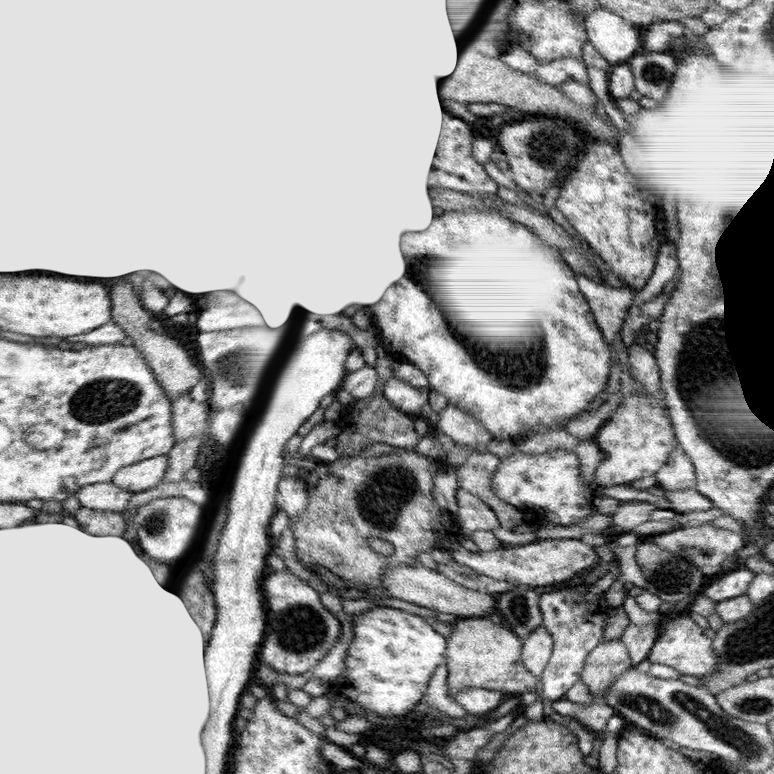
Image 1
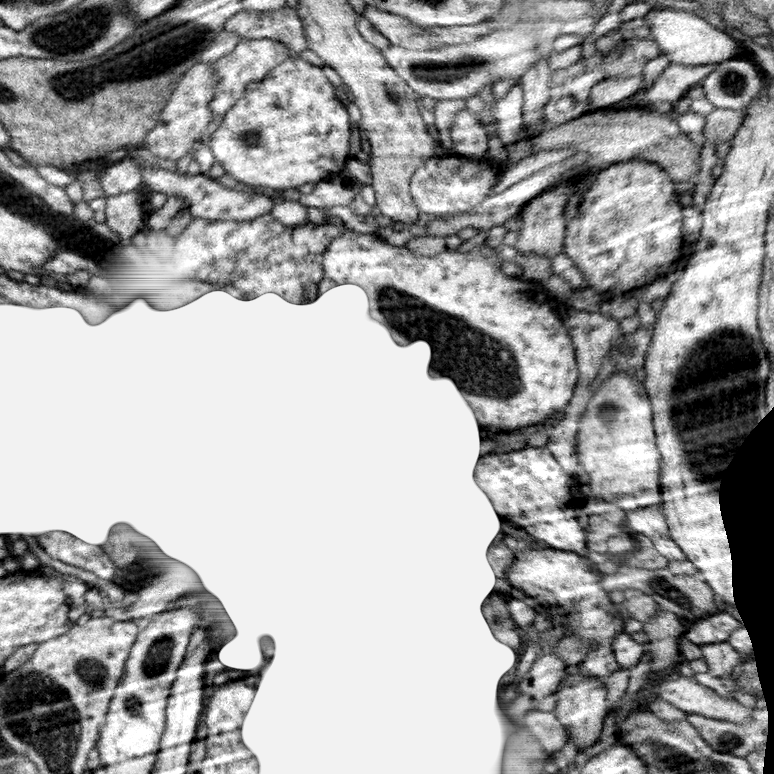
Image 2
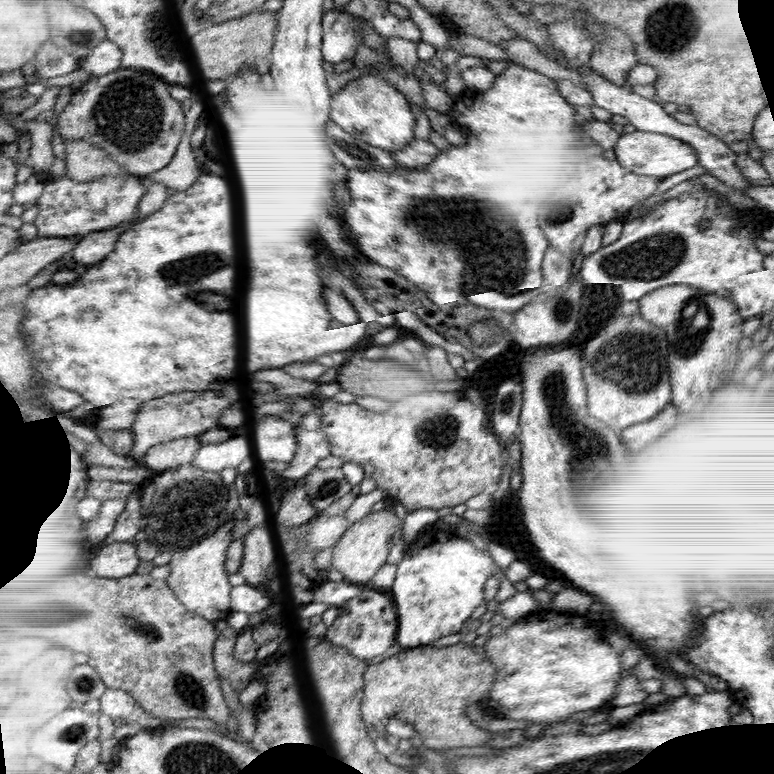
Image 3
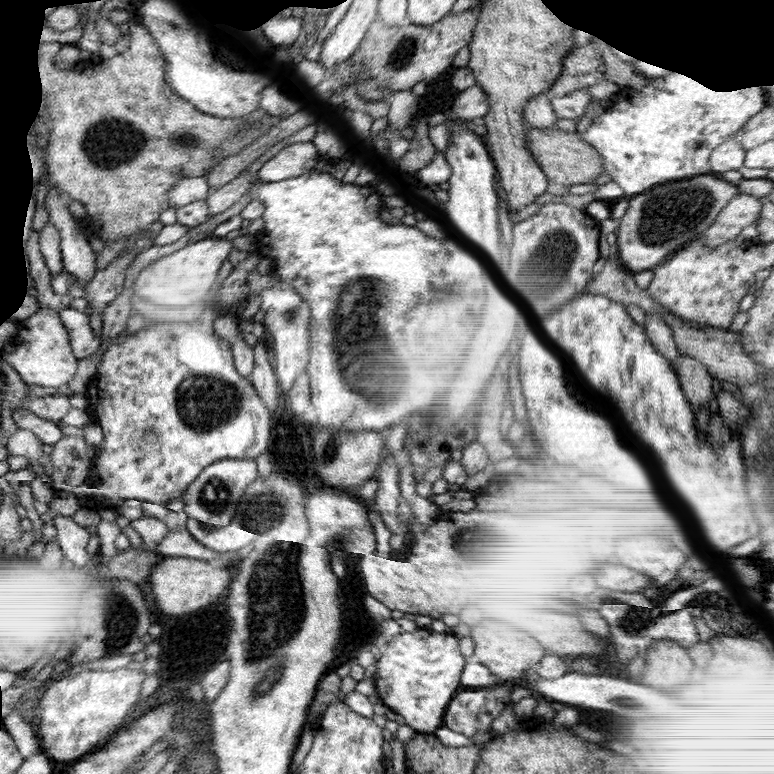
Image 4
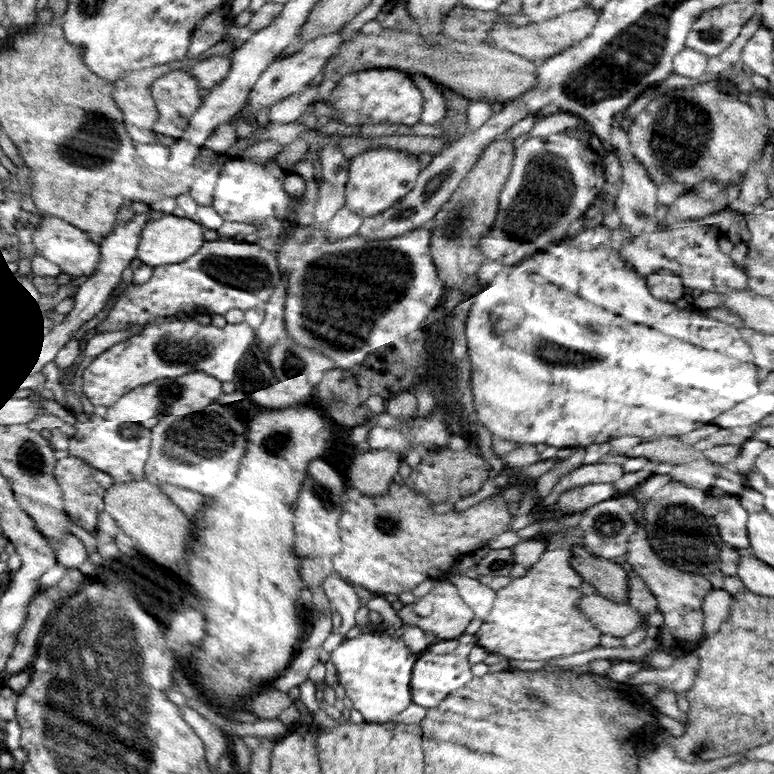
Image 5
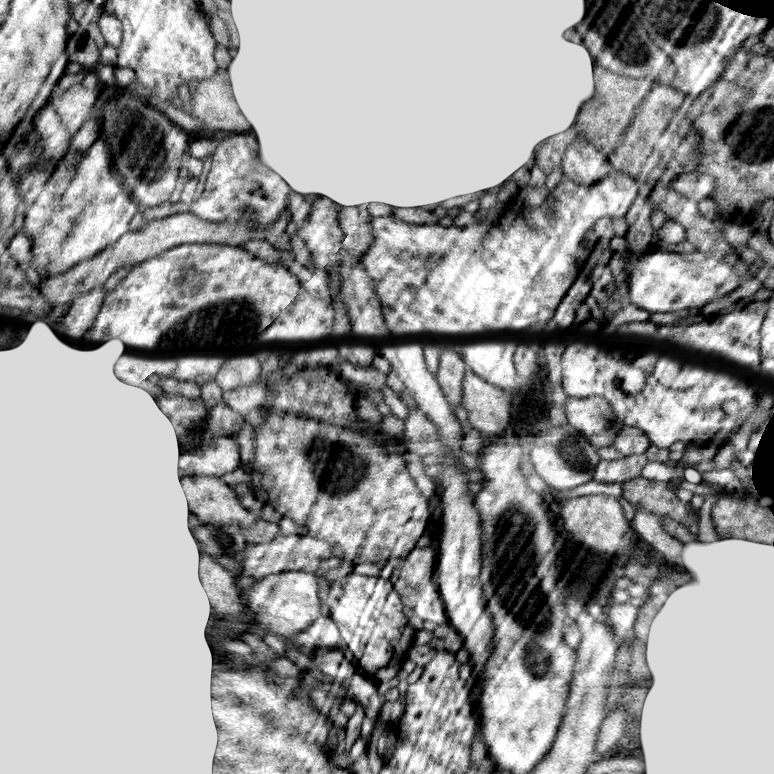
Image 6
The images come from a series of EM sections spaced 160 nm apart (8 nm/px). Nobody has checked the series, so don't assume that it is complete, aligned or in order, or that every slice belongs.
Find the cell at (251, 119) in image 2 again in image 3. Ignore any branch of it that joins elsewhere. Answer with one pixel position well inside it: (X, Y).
(374, 112)

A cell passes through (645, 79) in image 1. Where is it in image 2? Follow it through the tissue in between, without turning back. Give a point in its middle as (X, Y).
(734, 84)

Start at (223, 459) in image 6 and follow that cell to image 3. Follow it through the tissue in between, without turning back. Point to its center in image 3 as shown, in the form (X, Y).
(265, 439)

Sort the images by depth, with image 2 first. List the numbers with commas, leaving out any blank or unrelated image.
2, 1, 6, 4, 3, 5

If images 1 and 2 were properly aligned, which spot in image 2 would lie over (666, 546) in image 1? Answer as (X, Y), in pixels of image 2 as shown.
(640, 576)

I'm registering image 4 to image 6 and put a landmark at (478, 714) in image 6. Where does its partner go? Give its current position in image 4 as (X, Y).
(302, 757)

